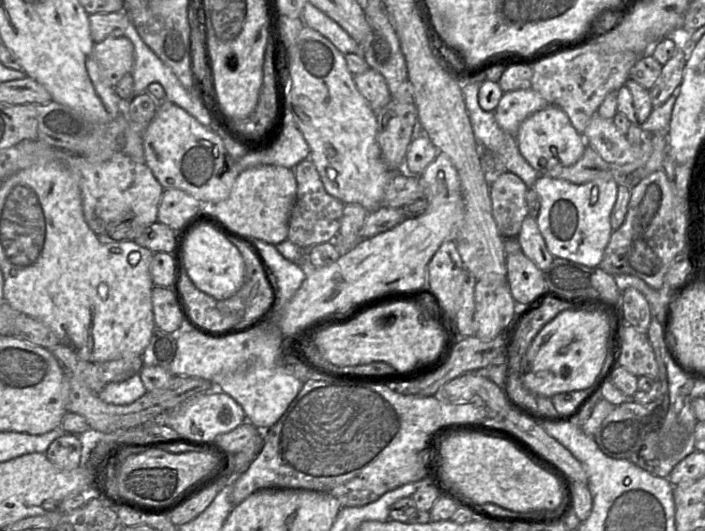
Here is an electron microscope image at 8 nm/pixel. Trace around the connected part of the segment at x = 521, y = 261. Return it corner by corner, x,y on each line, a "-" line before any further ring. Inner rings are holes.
522,250
506,255
507,281
513,299
526,304
546,289
544,272

